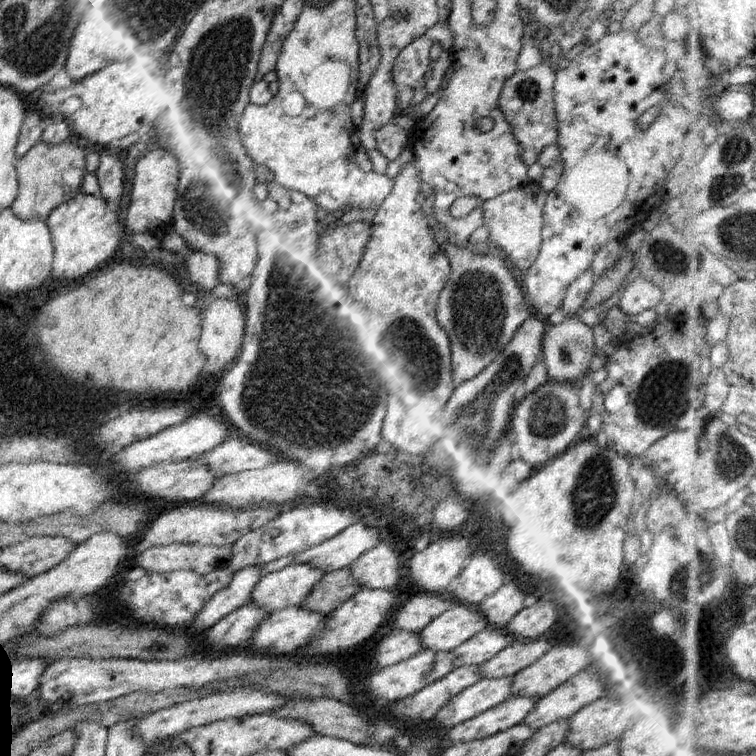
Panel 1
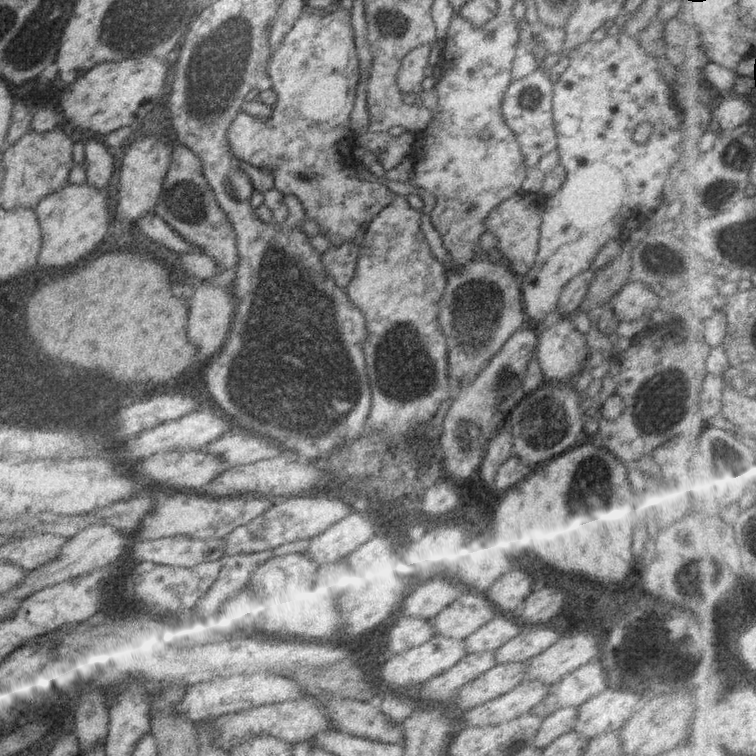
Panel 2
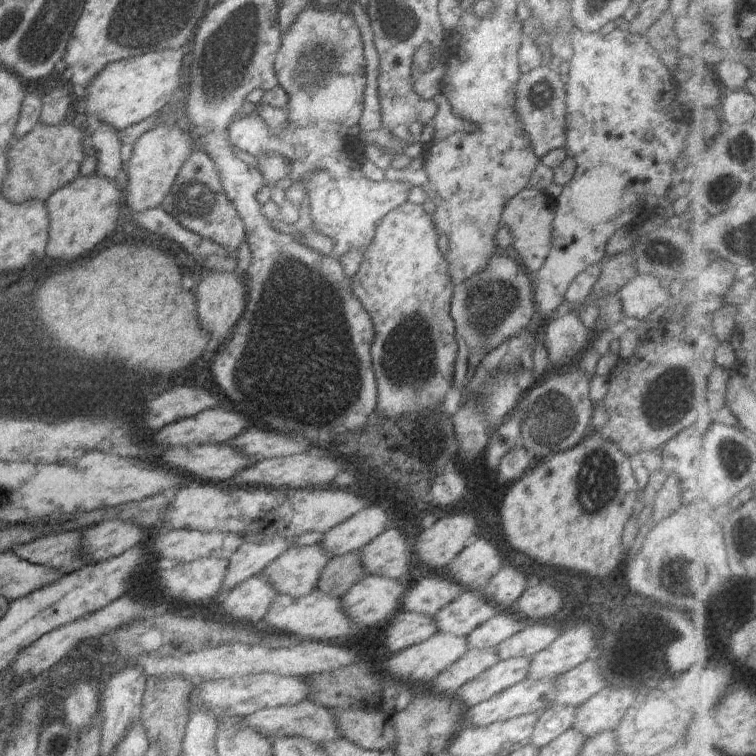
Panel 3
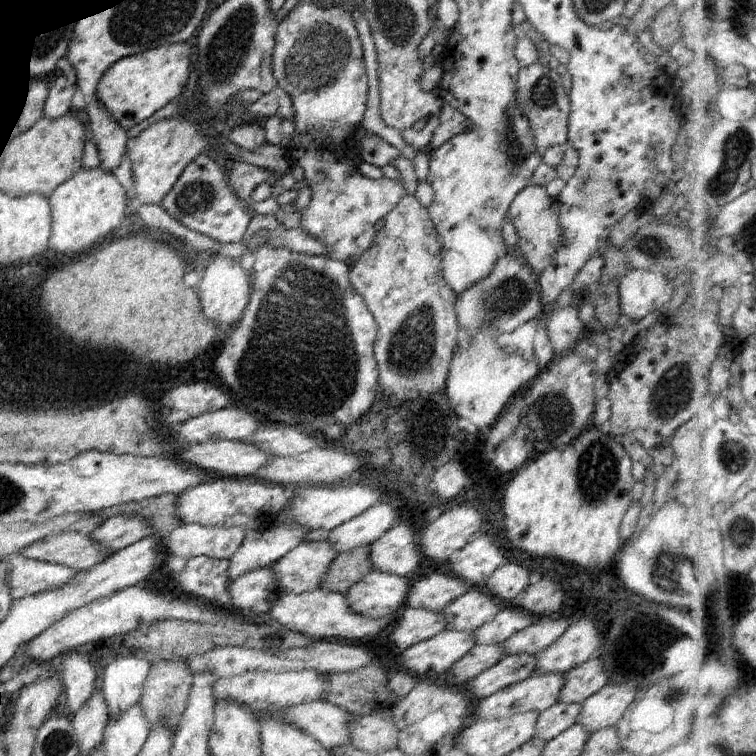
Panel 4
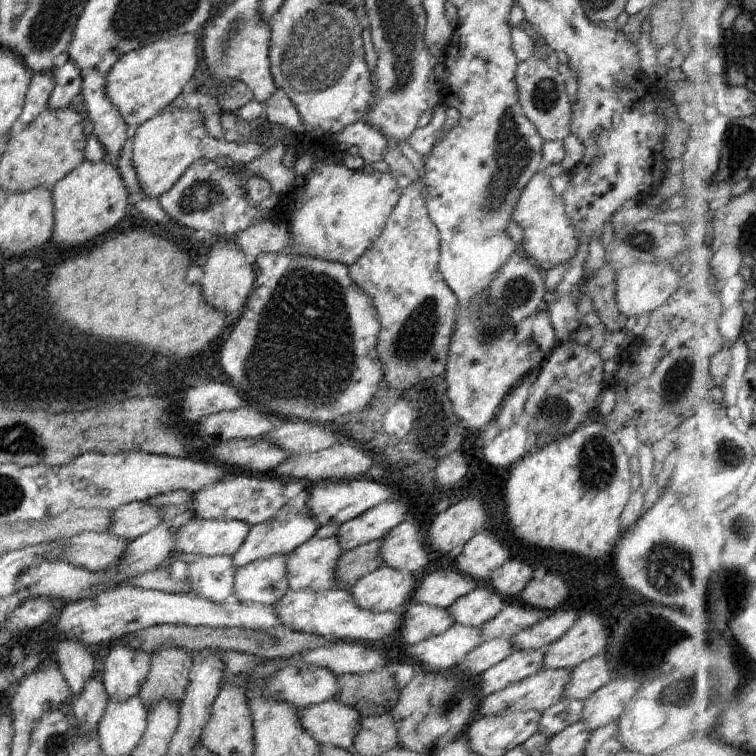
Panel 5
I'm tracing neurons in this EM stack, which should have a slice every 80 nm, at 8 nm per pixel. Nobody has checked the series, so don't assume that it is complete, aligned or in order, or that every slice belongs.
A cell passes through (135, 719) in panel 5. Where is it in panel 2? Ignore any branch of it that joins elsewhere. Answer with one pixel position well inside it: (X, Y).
(147, 753)

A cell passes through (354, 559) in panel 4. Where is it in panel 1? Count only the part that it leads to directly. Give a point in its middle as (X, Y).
(336, 588)

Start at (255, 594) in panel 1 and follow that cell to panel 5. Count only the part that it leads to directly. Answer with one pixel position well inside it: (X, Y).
(311, 567)

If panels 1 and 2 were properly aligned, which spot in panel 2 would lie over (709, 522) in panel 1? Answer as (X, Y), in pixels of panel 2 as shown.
(721, 526)

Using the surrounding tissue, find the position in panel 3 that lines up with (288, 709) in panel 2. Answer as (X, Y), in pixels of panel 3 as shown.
(280, 711)

